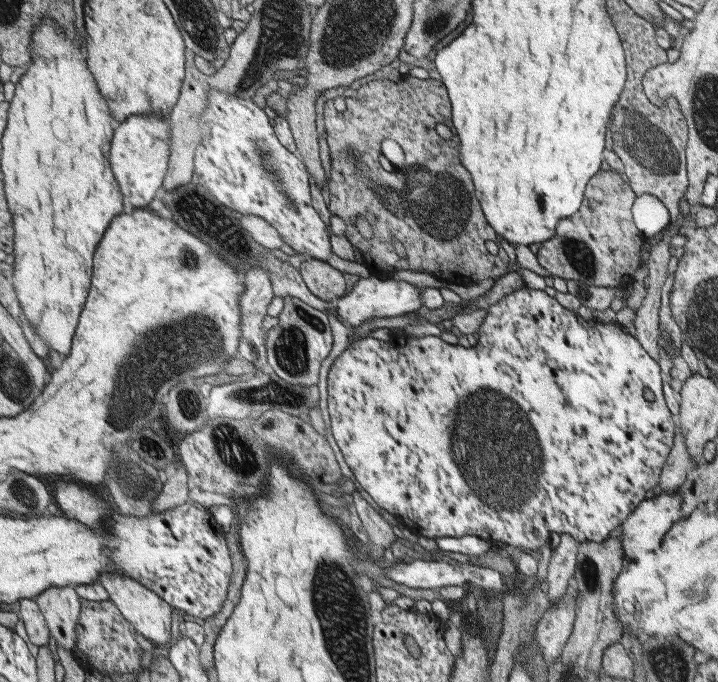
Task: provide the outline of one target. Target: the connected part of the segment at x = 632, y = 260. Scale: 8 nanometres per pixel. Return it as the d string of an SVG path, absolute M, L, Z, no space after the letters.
M604 170L598 178L594 178L594 182L590 182L590 190L585 190L585 193L590 202L581 206L582 214L562 219L562 226L557 226L558 234L542 242L542 247L535 254L538 262L550 276L564 280L579 280L590 286L608 288L620 287L624 282L628 284L632 274L640 268L644 244L643 232L635 225L632 216L636 196L616 172Z

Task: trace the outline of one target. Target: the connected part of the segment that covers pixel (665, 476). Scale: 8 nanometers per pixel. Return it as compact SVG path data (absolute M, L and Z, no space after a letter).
M677 432L668 463L662 469L661 485L663 492L676 492L685 483L687 472L694 469L697 465L698 463L692 460L692 456L688 452L684 436Z

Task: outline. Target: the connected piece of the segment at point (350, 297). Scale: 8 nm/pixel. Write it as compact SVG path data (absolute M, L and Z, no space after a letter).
M371 275L368 278L360 278L354 284L352 291L338 299L336 310L344 324L360 326L373 318L399 317L403 319L407 313L416 313L422 306L427 309L436 309L444 304L446 302L441 298L438 288L420 288L405 281L396 281L392 277L378 278Z

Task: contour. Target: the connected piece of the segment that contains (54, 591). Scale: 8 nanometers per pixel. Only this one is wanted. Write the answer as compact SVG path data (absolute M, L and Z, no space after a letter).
M77 585L52 587L37 597L58 646L73 650L79 641L84 598Z

